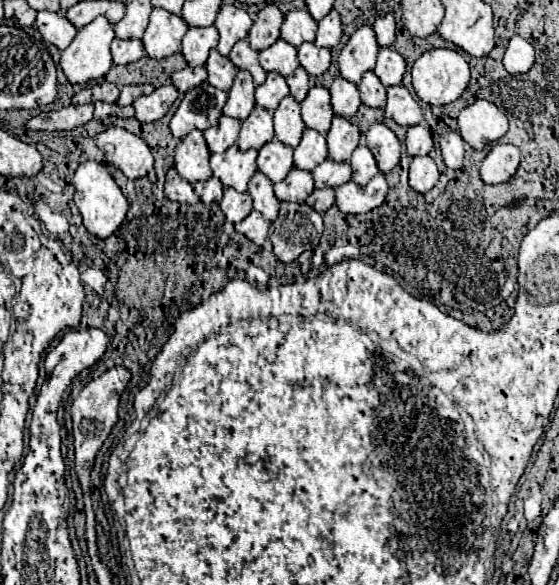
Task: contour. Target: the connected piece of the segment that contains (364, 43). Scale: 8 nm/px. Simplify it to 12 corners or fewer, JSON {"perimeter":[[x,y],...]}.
{"perimeter":[[361,26],[339,54],[341,76],[359,86],[375,68],[377,40]]}

